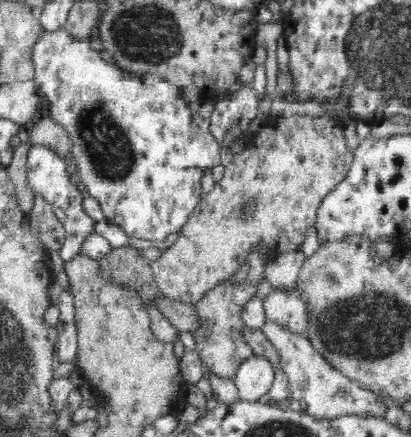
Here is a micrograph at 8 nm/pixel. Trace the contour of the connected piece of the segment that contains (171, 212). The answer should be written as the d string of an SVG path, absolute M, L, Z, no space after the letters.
M65 26L49 30L44 27L38 33L38 39L33 45L32 59L35 67L35 76L32 82L36 90L40 90L40 97L44 99L46 111L44 116L60 123L69 132L72 138L73 175L85 195L96 198L101 205L104 217L117 224L128 237L147 239L148 241L166 241L171 234L181 231L188 221L188 216L194 211L197 203L201 200L200 187L204 170L220 165L219 141L211 135L210 120L203 119L191 111L184 99L179 98L179 90L169 81L162 79L156 74L143 73L132 74L116 67L100 58L97 51L92 50L89 40L76 39L68 32Z

